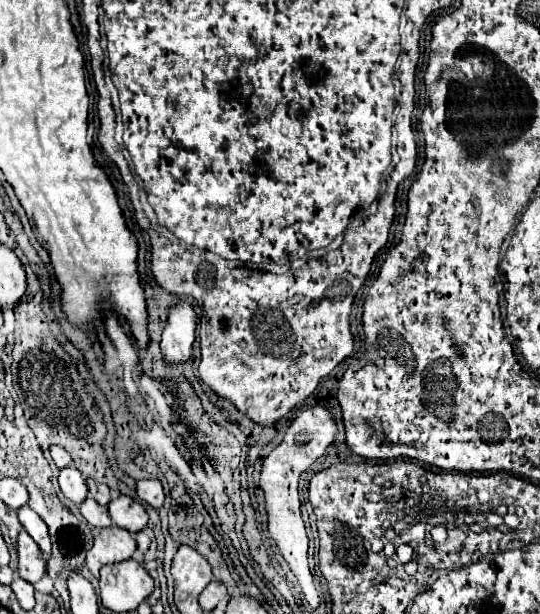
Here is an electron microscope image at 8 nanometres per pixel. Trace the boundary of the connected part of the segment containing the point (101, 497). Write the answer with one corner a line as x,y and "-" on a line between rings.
88,479
88,489
90,489
90,497
94,497
100,505
108,505
108,501
112,499
110,487
104,483
96,483
96,481

